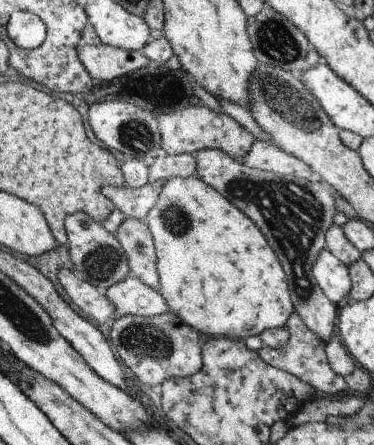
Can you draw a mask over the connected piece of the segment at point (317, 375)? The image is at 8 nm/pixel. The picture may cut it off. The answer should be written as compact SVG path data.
M293 313L287 320L287 328L290 334L290 340L282 348L263 347L258 354L263 362L267 362L270 366L283 371L289 372L291 375L297 376L309 385L312 385L321 396L328 398L338 398L349 392L345 377L338 375L332 371L326 359L325 346L326 342L320 340L318 336L314 336L312 330L308 330L302 323L300 315Z

